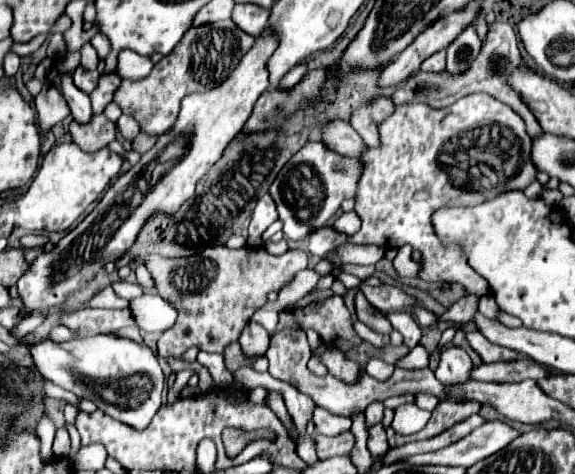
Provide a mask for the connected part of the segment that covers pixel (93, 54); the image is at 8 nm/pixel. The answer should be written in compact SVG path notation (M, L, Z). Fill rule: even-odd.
M86 42L86 46L82 46L80 52L82 52L82 62L80 62L80 64L82 64L84 68L96 70L96 66L98 66L98 62L100 62L96 48L94 48L90 42Z

